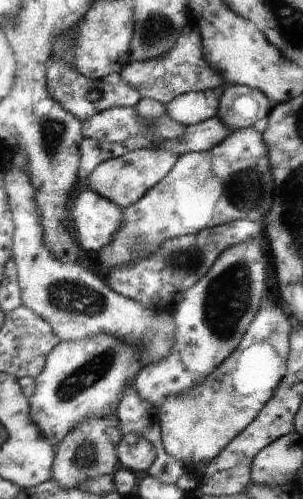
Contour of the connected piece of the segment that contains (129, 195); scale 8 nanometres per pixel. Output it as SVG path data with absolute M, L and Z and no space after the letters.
M151 147L128 152L125 156L103 162L95 172L91 174L89 184L91 188L101 196L106 196L120 204L124 209L137 204L141 198L155 188L162 180L171 174L173 168L179 162L180 155L173 150L164 147Z

